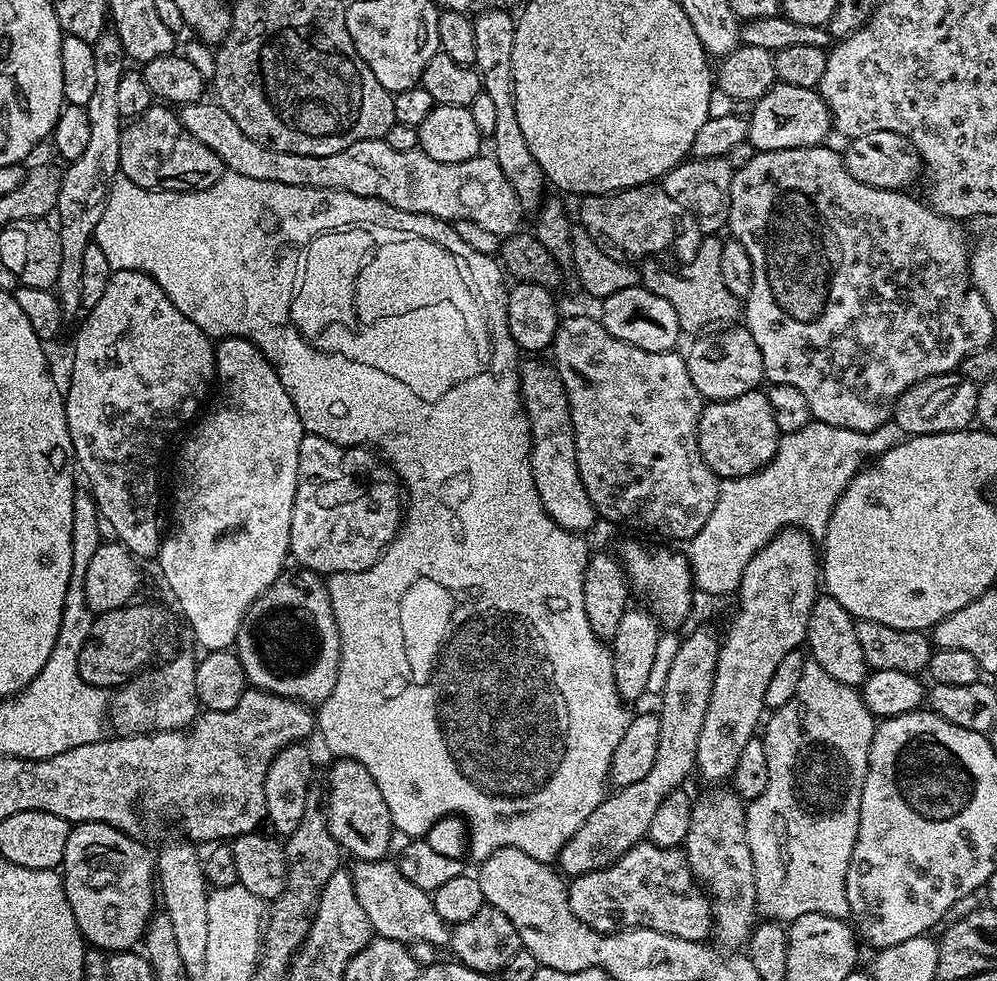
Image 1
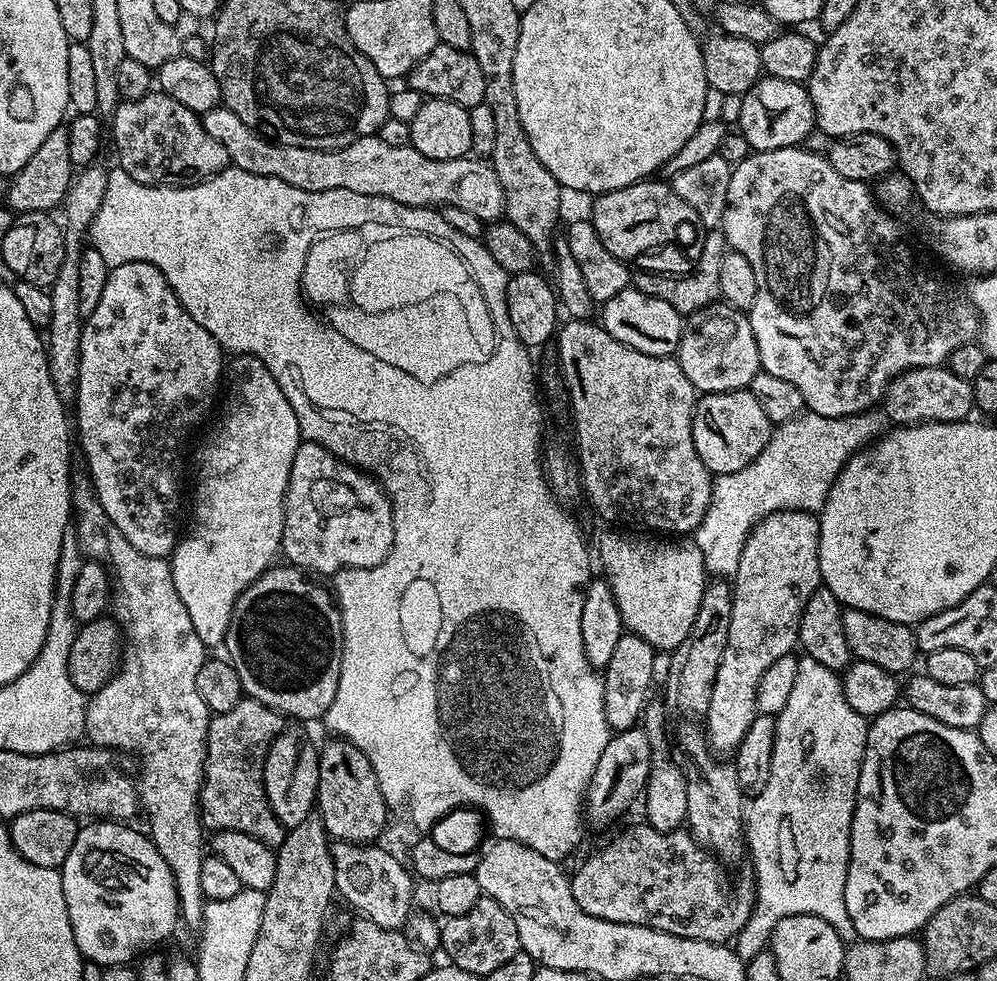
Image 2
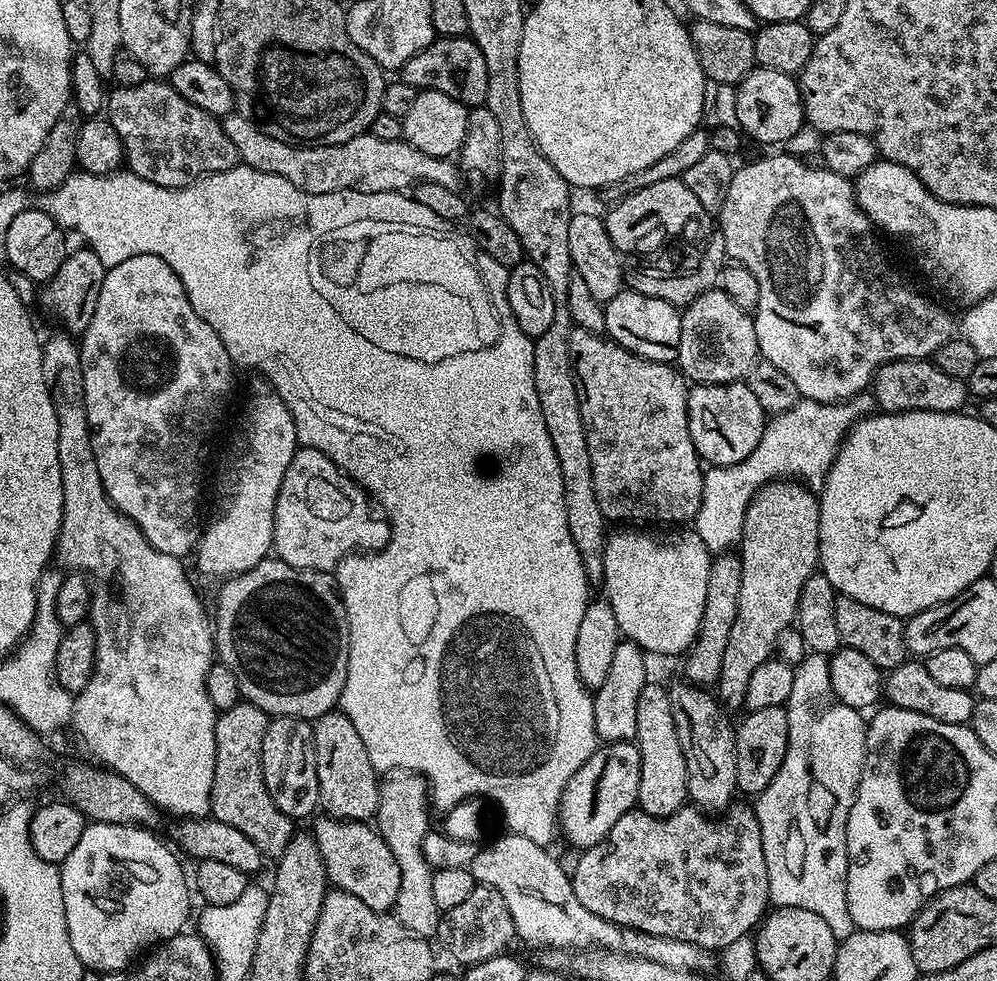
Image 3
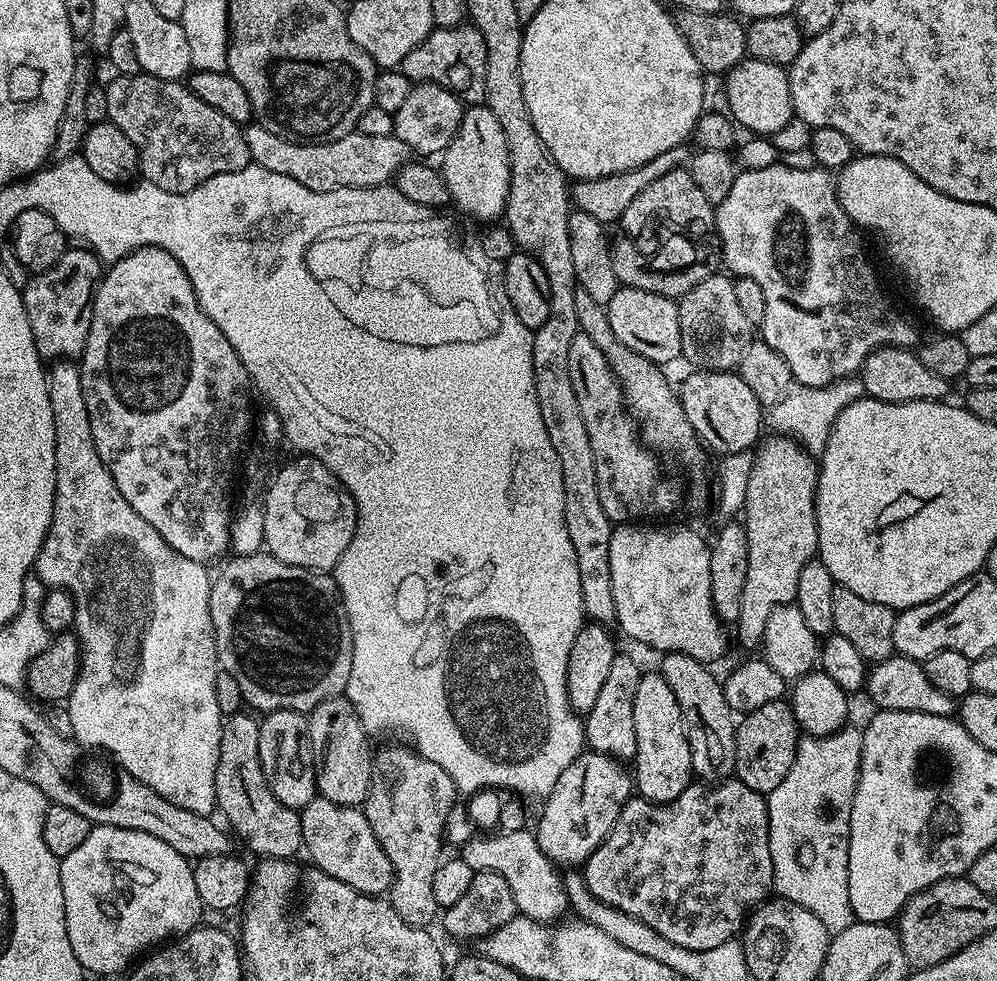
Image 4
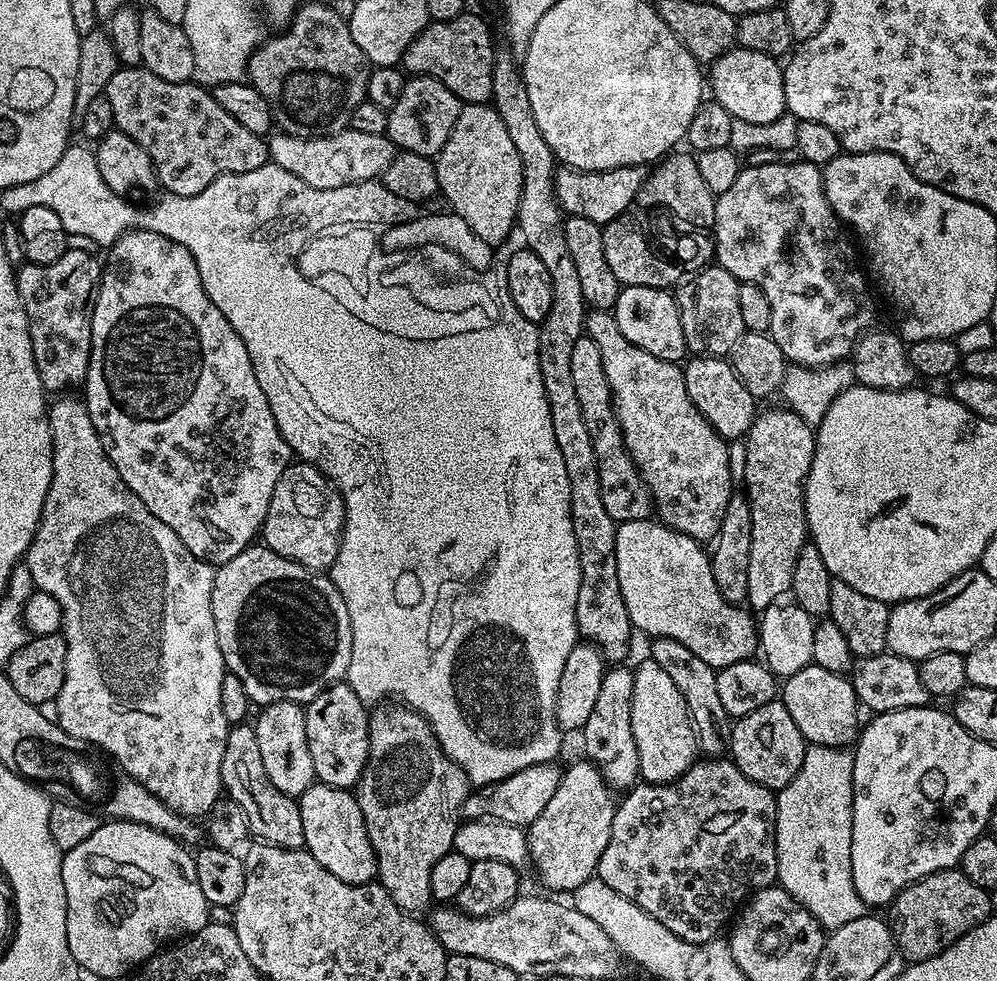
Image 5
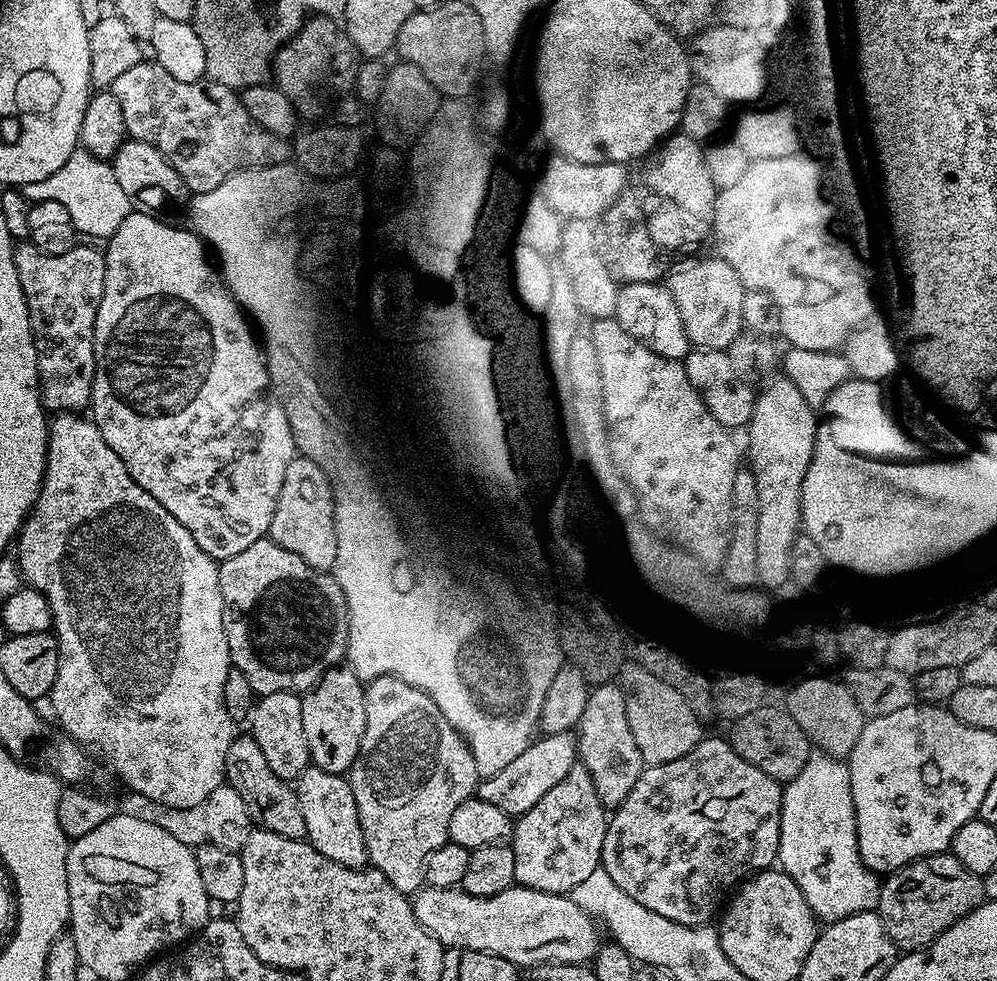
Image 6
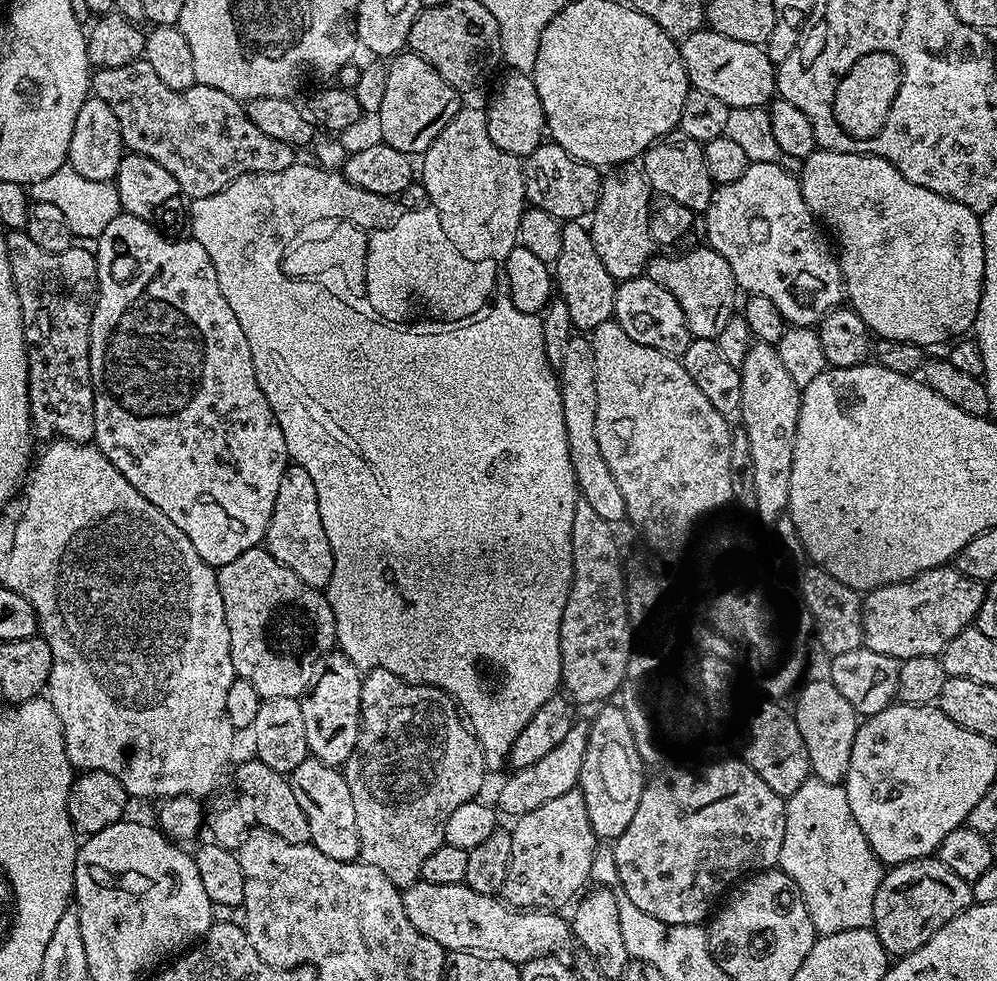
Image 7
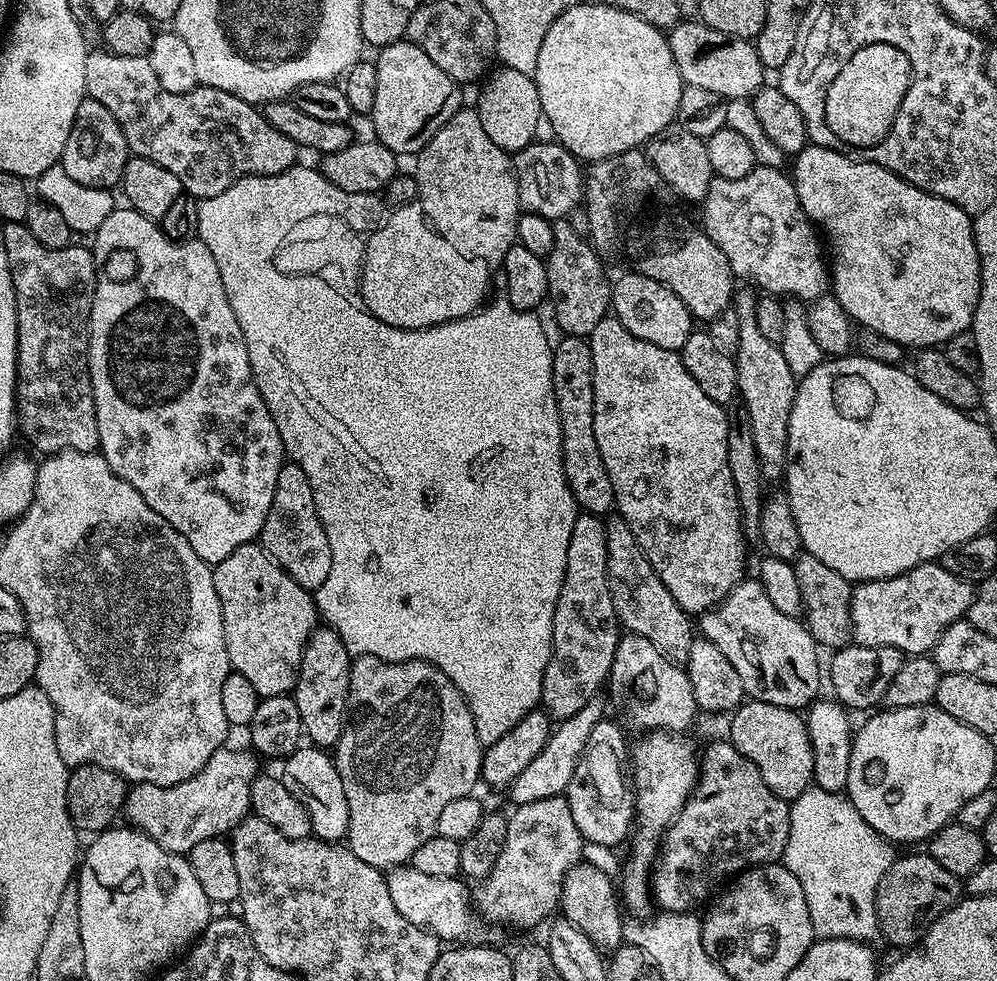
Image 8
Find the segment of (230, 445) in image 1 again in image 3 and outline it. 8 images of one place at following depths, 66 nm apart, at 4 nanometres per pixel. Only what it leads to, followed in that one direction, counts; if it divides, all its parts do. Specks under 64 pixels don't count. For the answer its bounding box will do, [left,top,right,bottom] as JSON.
[194,387,298,578]

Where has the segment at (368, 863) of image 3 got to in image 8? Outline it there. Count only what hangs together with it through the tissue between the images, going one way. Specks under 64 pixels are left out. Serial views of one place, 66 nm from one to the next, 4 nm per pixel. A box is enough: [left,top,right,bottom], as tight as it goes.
[282,746,350,842]

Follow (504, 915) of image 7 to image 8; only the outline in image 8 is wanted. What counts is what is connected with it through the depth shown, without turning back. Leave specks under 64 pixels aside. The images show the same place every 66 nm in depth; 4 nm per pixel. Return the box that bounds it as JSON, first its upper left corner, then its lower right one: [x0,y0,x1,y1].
[386,866,474,942]

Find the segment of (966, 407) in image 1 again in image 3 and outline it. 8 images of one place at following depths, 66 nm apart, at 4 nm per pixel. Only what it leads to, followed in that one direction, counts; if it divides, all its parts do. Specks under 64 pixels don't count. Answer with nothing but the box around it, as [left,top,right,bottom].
[870,359,970,412]

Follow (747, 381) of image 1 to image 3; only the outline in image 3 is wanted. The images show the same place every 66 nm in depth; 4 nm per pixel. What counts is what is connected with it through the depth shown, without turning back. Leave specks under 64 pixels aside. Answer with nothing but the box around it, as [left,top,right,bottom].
[675,286,760,384]

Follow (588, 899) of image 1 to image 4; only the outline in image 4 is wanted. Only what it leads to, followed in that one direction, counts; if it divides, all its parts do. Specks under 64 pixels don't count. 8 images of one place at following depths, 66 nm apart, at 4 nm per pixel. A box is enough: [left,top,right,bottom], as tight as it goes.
[582,778,774,952]

